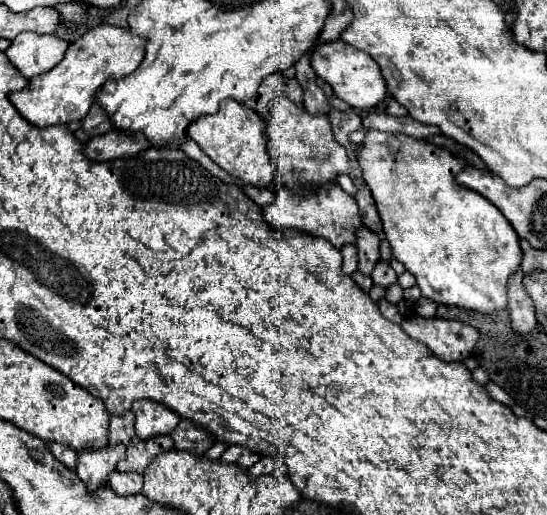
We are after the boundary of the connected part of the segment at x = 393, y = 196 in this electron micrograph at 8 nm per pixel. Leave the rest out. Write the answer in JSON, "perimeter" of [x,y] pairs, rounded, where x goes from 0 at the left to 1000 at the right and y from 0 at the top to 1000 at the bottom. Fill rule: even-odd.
{"perimeter":[[[669,254],[669,270],[654,293],[654,317],[691,398],[717,495],[761,538],[771,577],[888,612],[929,600],[929,542],[951,522],[954,511],[951,464],[907,398],[878,375],[834,359],[830,336],[845,332],[852,313],[775,270]]]}

